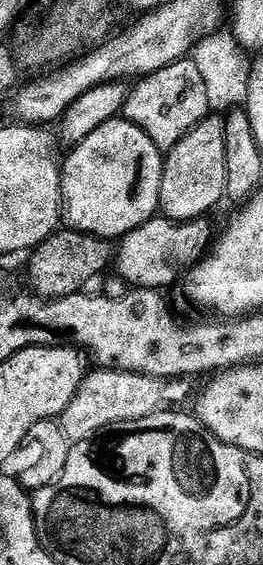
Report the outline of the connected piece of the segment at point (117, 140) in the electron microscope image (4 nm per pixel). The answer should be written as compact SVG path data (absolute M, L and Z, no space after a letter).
M117 117L106 121L106 125L98 125L98 129L94 129L86 141L67 153L68 160L62 163L60 184L64 198L62 215L71 230L105 241L119 241L134 229L150 222L160 211L165 156L156 148L154 141L150 141L150 137L146 137L146 133L142 133L142 129L138 129L138 125L129 119Z

